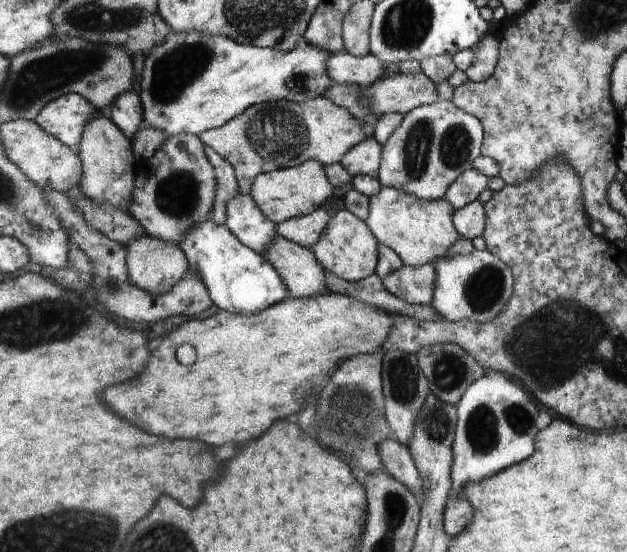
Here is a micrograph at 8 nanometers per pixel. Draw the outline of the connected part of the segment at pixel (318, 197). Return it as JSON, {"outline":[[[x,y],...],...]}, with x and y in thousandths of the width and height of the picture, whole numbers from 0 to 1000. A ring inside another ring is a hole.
{"outline":[[[493,290],[477,301],[415,315],[402,330],[399,351],[408,362],[410,375],[416,377],[416,386],[442,408],[464,395],[498,388],[499,382],[509,379],[531,353],[528,333],[518,299],[506,290]]]}

